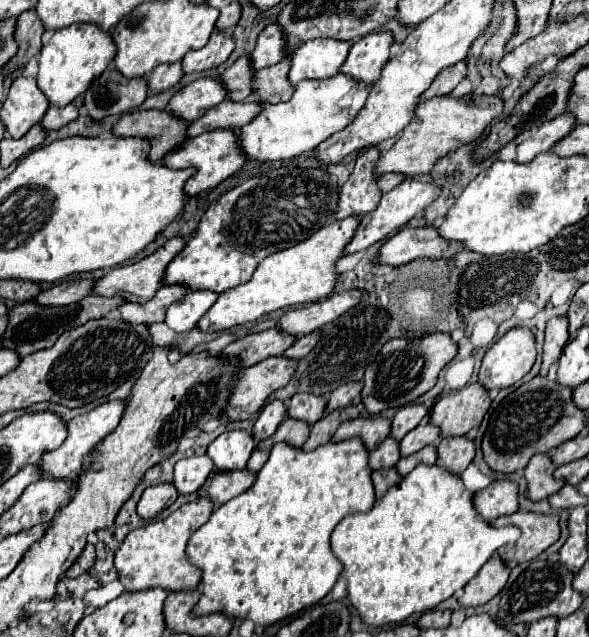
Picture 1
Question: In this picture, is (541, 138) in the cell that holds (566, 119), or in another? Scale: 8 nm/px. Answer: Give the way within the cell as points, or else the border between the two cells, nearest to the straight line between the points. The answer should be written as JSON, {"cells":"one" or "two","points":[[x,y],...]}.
{"cells":"one","points":[[551,130]]}

